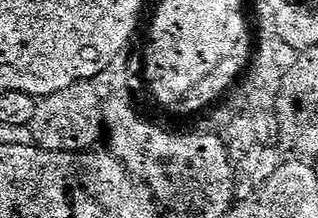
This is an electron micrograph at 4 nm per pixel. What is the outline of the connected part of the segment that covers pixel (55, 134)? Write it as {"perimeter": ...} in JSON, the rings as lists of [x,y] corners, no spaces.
{"perimeter":[[[89,81],[75,83],[70,89],[62,89],[53,95],[43,96],[34,109],[32,132],[34,144],[47,151],[90,151],[101,142],[105,134],[104,104],[96,92],[97,84]]]}

